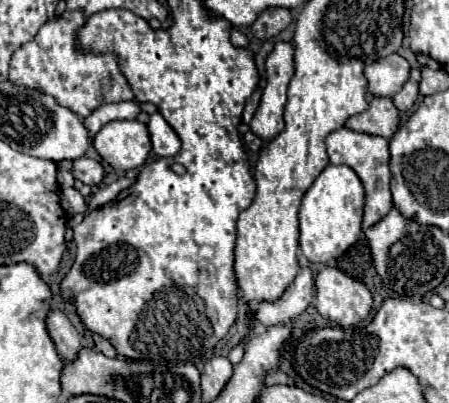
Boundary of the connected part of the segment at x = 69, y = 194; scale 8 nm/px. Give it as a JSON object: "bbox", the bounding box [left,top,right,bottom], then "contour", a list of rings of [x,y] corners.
{"bbox":[59,187,87,215],"contour":[[[71,187],[71,189],[63,189],[63,191],[59,193],[59,203],[61,203],[61,207],[63,207],[63,211],[65,211],[67,215],[81,213],[81,211],[87,209],[83,195],[81,195],[75,187]]]}

